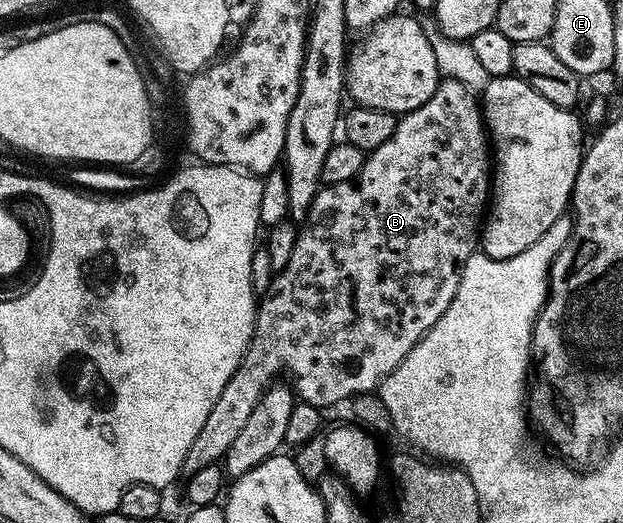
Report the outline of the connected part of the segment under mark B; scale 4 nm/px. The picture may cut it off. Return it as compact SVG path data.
M442 79L439 80L436 91L420 107L411 113L404 113L398 117L396 131L392 131L392 139L388 143L380 143L367 156L362 169L353 181L323 184L318 190L316 199L312 199L312 207L306 213L305 221L301 222L297 230L295 247L289 256L288 265L283 270L275 272L268 291L261 294L256 305L254 315L254 334L248 343L246 353L242 356L240 367L228 379L224 391L220 391L220 399L216 399L216 407L208 411L208 419L204 419L204 427L188 447L188 455L184 455L182 473L189 475L200 471L200 467L219 464L225 458L228 447L240 435L244 423L248 423L248 415L252 415L252 407L260 403L260 395L264 395L271 385L279 380L281 373L290 373L289 380L299 402L314 405L318 410L325 410L325 405L338 405L349 402L355 395L370 395L377 390L383 379L392 372L397 365L416 347L416 343L432 326L448 311L452 299L458 290L460 275L464 263L473 255L480 245L480 230L484 224L484 214L488 209L488 198L492 193L492 145L488 140L488 130L482 120L482 107L476 93L464 83Z

